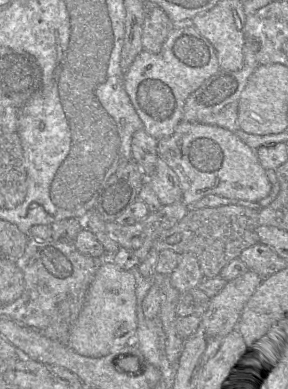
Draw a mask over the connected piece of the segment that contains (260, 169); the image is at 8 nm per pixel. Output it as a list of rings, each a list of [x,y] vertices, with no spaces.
[[[182,120],[171,136],[158,140],[158,154],[178,176],[182,201],[187,206],[210,194],[259,201],[271,192],[272,185],[256,151],[225,128]]]

